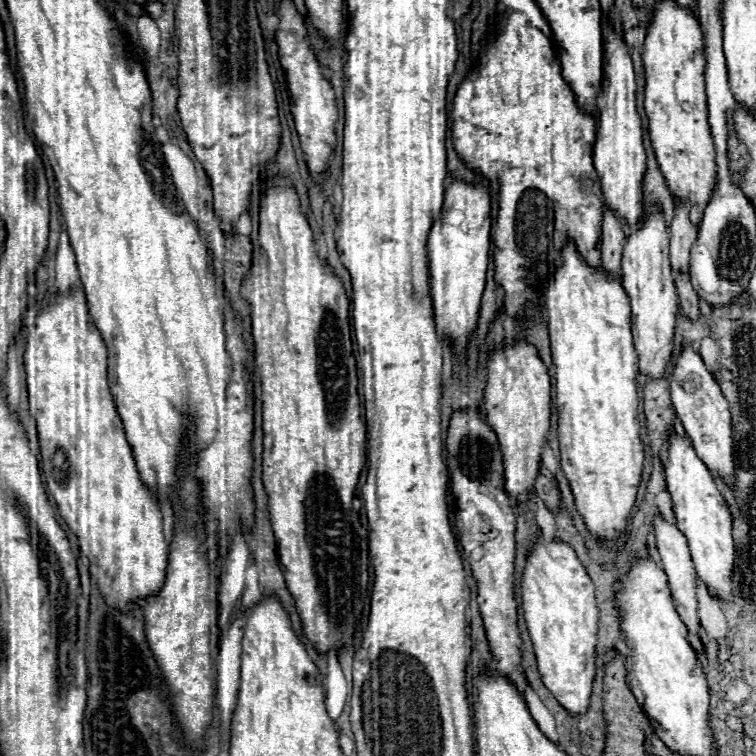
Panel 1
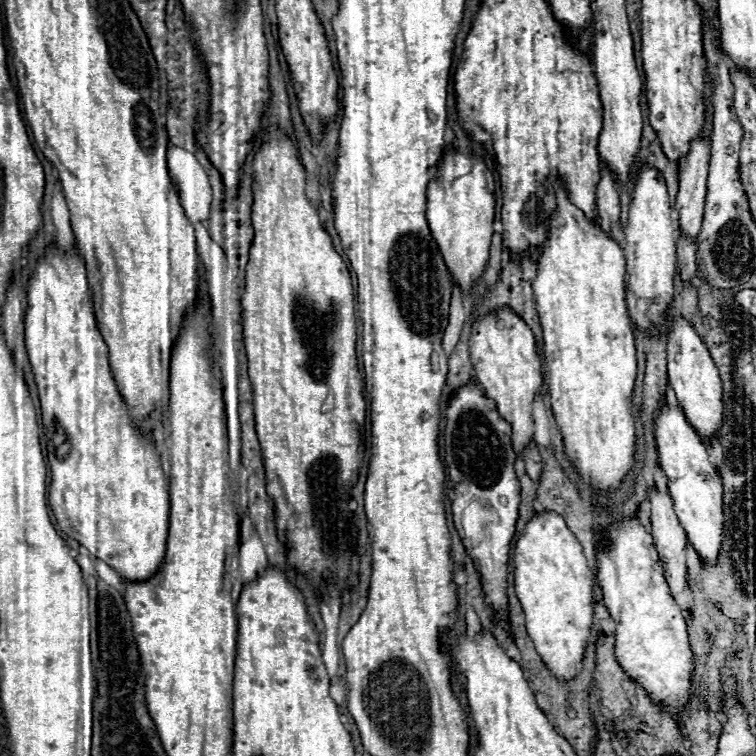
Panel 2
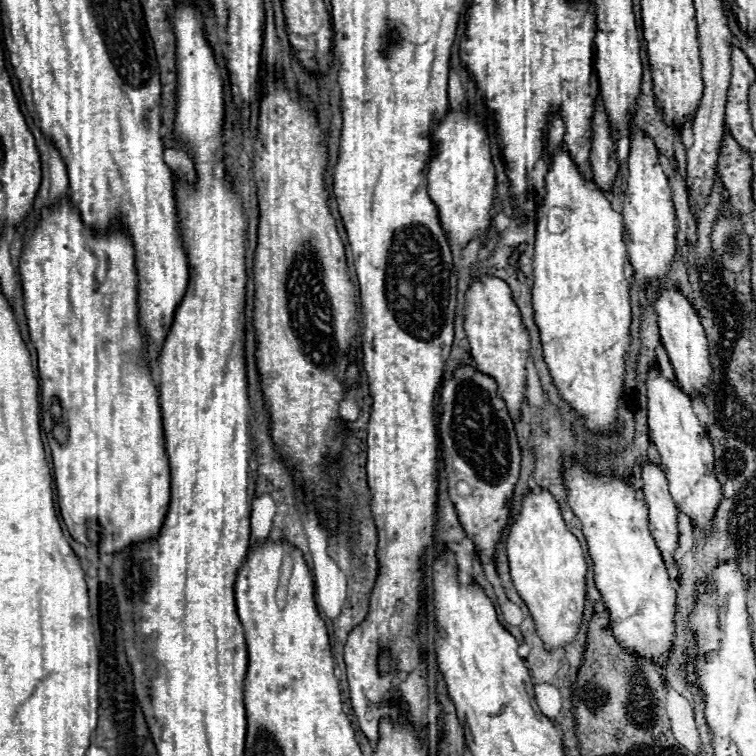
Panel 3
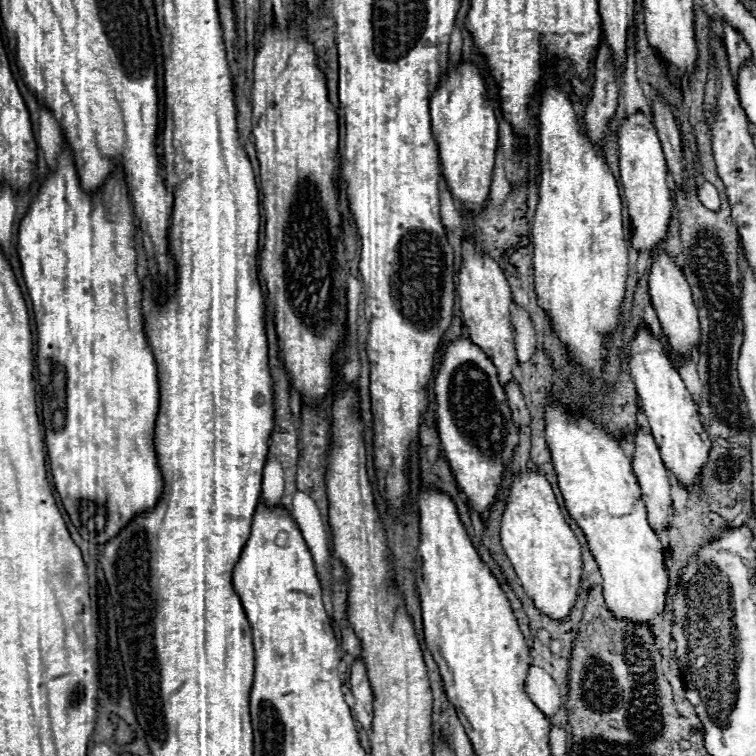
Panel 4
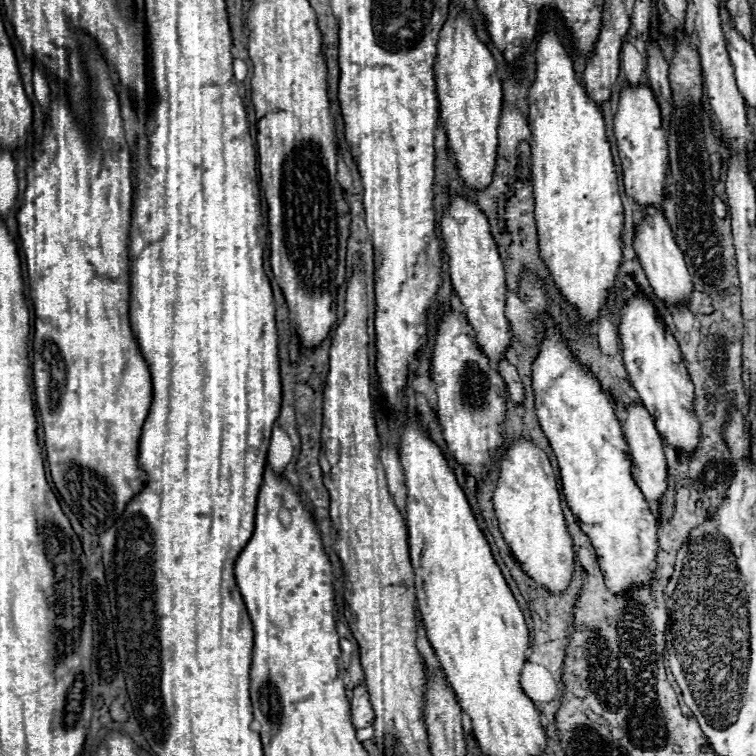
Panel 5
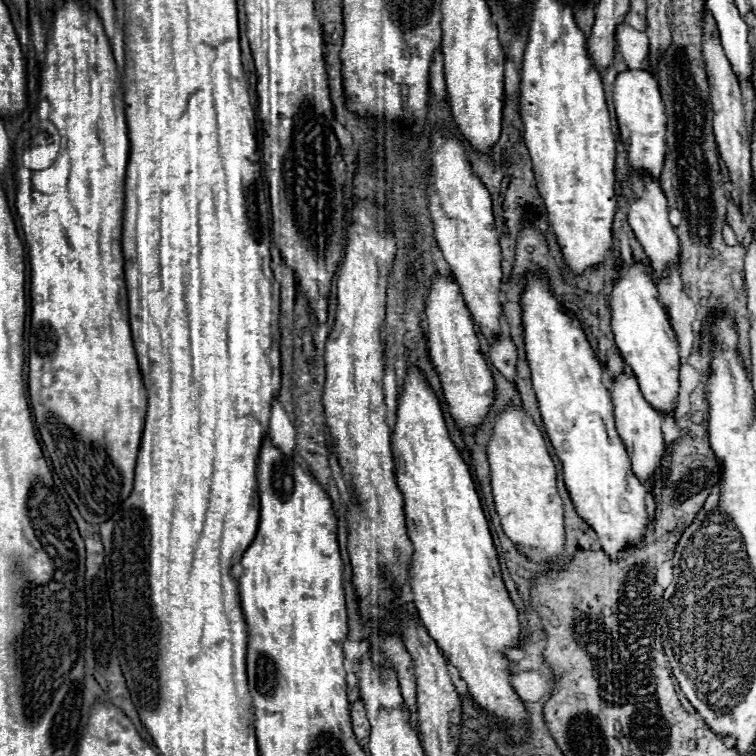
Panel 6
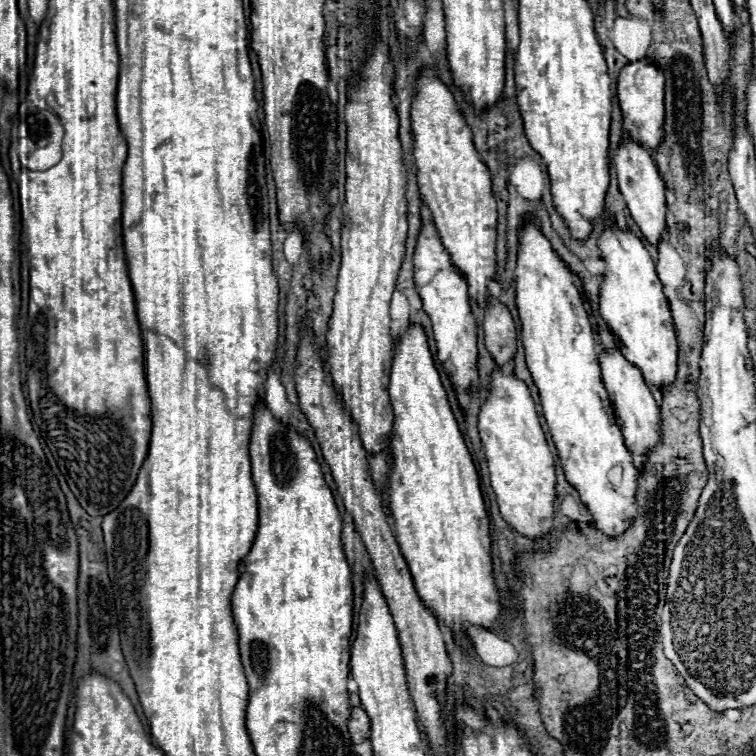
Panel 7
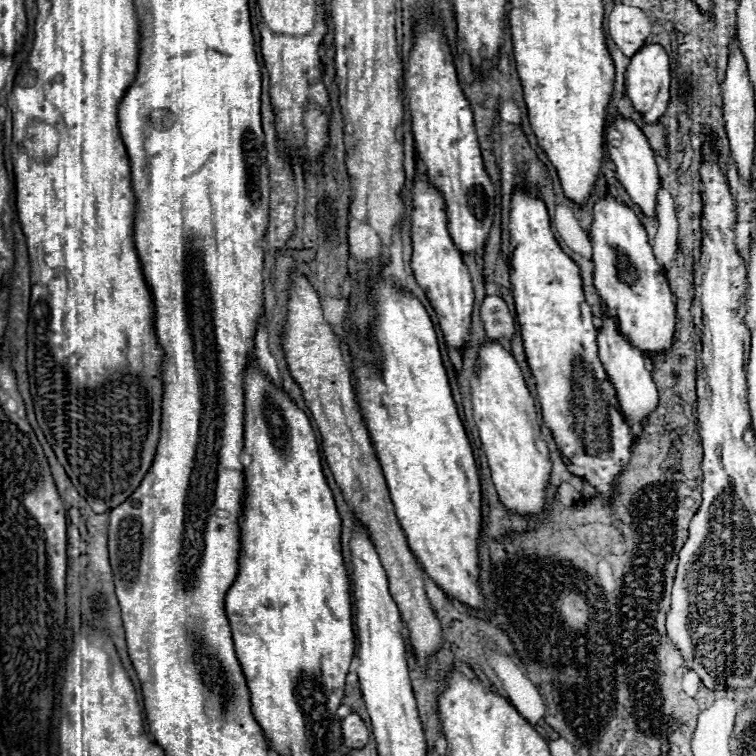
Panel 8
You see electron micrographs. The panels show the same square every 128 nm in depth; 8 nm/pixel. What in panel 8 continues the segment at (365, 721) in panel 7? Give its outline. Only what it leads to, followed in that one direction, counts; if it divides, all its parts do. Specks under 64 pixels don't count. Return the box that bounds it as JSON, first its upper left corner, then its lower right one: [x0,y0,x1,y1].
[342,714,370,750]

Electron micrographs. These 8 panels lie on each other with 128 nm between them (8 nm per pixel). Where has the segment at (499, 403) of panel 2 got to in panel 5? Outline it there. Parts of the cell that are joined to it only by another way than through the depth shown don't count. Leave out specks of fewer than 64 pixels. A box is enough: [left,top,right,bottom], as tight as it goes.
[440,196,512,362]

